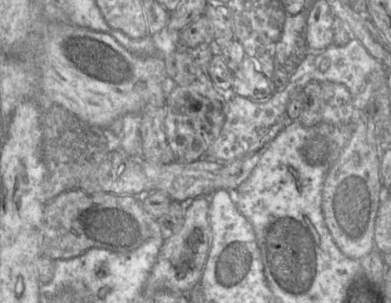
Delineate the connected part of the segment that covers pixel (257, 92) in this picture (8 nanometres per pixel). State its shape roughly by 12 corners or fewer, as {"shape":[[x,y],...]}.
{"shape":[[247,55],[233,72],[232,94],[267,100],[272,82]]}

